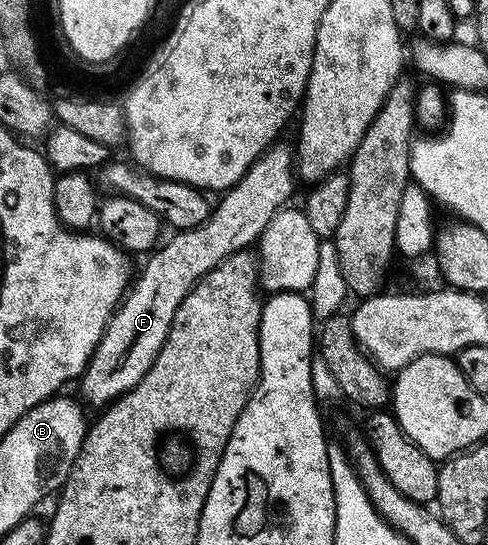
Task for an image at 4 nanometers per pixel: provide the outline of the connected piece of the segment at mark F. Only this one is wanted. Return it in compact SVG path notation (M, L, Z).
M279 140L254 161L252 168L235 186L219 197L222 199L218 203L213 203L209 217L200 227L177 231L173 235L175 238L167 237L160 248L145 259L146 267L139 274L137 271L126 297L110 317L104 336L100 344L96 344L82 373L82 394L92 405L105 408L140 384L168 336L176 308L180 308L190 289L225 258L241 250L250 250L257 243L272 216L289 203L286 201L294 194L294 182L295 147Z

